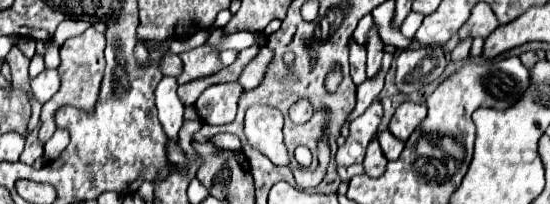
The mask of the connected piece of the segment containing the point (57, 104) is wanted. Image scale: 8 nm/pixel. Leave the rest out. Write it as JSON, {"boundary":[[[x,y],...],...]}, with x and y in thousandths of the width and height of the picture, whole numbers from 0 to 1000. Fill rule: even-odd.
{"boundary":[[[162,132],[151,172],[129,181],[115,211],[111,230],[111,319],[107,319],[107,358],[111,358],[111,436],[104,446],[104,466],[96,466],[93,495],[85,495],[78,515],[75,544],[75,623],[71,623],[71,681],[85,691],[96,652],[100,652],[100,554],[118,525],[140,525],[151,544],[165,544],[165,525],[173,525],[176,475],[180,475],[180,417],[187,387],[187,348],[191,348],[191,172],[173,152],[173,132]]]}

